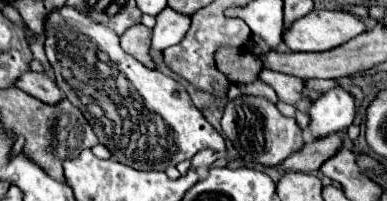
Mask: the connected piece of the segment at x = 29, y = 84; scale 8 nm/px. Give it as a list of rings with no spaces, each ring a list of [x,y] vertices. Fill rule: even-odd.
[[[22,72],[22,76],[18,78],[18,88],[22,88],[24,92],[32,94],[34,98],[40,98],[46,104],[56,104],[58,100],[62,100],[62,94],[58,90],[58,86],[42,72]]]

